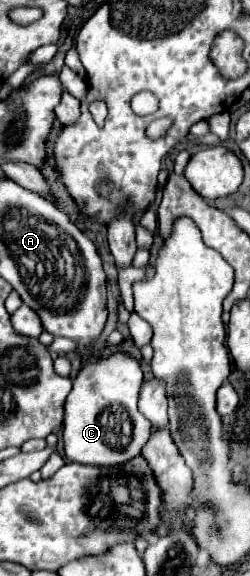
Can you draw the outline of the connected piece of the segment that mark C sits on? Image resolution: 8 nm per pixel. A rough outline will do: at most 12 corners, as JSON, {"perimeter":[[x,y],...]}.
{"perimeter":[[128,354],[86,364],[64,406],[70,462],[120,466],[152,426]]}

